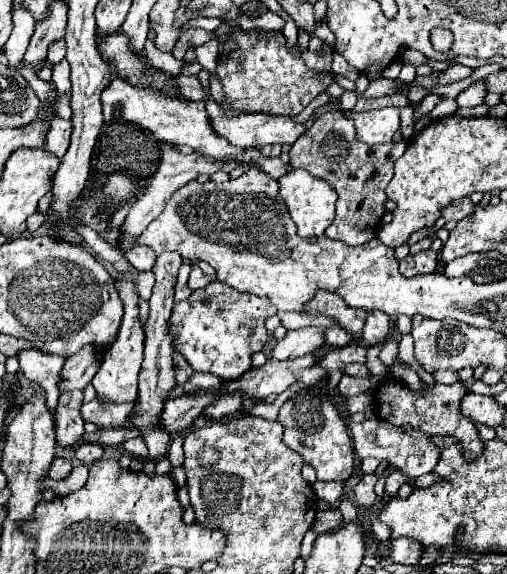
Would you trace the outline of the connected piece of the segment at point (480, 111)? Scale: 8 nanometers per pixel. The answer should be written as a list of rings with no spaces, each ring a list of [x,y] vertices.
[[[483,104],[475,107],[460,107],[456,111],[456,115],[461,117],[483,117],[488,114],[490,107]]]

